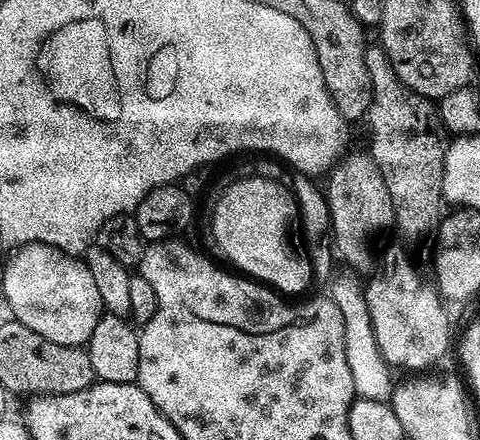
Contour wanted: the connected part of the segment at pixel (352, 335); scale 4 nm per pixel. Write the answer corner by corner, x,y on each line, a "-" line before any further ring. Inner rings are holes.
341,277
332,282
331,299
343,315
343,335
347,347
347,367
351,367
351,379
355,383
355,394
358,398
366,397
372,401
388,402
393,395
395,378
391,366
385,361
376,345
375,331
372,329
371,316
368,315
367,303
362,286
353,277

